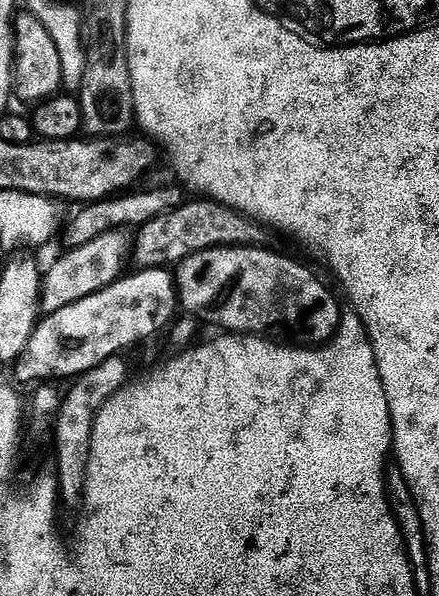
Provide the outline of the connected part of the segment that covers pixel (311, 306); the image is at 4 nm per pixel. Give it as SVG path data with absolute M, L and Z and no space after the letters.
M268 246L219 247L202 250L178 264L174 275L176 290L180 293L180 308L189 317L209 320L224 328L228 334L268 334L308 346L323 346L336 337L342 319L342 307L336 296L307 268L280 252L271 252Z

